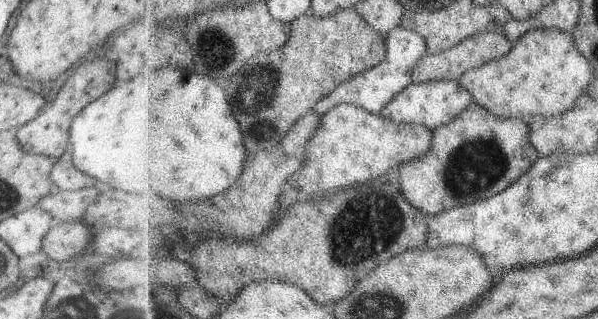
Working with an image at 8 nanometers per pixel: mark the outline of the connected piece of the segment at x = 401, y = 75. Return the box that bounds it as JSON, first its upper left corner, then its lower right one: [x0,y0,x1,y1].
[313,26,428,116]

